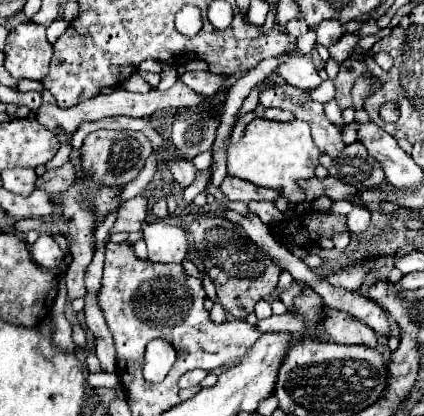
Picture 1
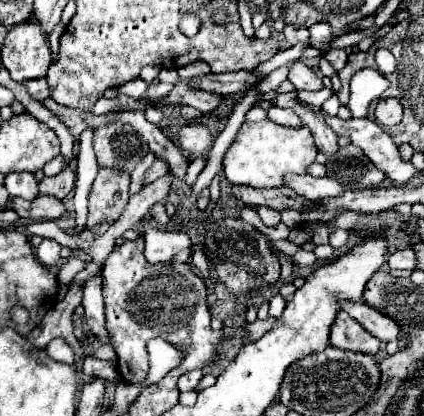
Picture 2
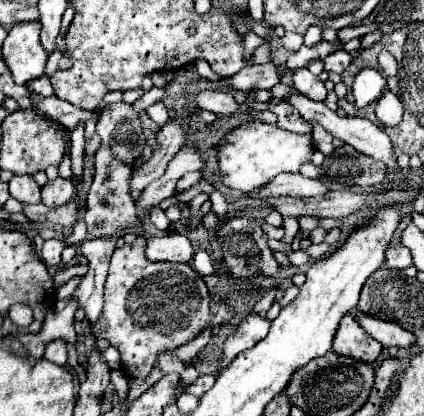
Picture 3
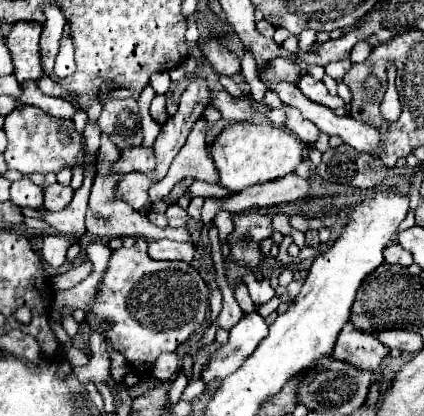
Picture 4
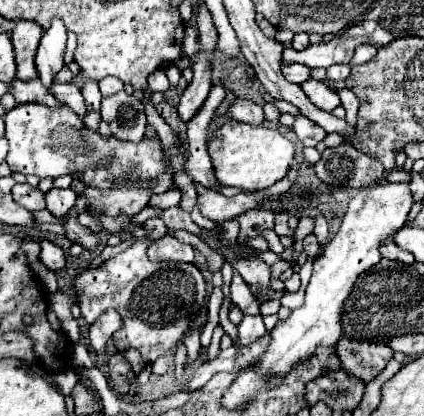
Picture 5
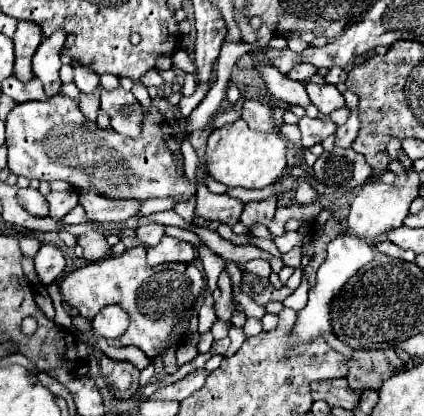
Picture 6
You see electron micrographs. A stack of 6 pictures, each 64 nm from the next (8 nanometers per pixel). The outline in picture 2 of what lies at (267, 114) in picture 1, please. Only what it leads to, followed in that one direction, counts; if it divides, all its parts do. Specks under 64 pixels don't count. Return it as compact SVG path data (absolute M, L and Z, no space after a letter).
M272 106L270 110L268 110L268 118L272 120L272 122L276 122L276 124L282 124L282 126L302 126L302 122L300 122L300 118L296 116L296 112L294 110L284 110L284 108L276 108L276 106Z

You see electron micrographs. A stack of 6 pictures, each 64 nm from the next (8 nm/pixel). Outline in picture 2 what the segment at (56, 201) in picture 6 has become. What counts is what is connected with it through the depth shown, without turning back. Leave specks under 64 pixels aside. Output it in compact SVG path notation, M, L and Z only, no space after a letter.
M64 166L60 174L56 176L44 176L40 182L38 182L38 188L42 194L48 194L48 196L56 196L58 200L66 198L70 194L70 190L74 188L74 182L76 182L76 172L70 168L70 166Z

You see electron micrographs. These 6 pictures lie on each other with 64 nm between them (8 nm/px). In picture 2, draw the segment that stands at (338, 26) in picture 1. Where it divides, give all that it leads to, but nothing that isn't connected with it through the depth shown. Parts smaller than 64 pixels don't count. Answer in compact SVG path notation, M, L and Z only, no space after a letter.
M318 22L318 24L312 24L308 30L310 30L308 42L312 44L312 48L324 50L324 48L334 40L334 38L332 38L332 28L328 28L328 24Z

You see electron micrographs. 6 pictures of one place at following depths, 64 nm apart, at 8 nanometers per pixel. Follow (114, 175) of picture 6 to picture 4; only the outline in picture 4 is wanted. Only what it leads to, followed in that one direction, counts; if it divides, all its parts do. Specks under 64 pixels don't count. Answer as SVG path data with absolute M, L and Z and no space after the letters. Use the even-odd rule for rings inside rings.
M20 106L6 116L4 132L8 138L8 146L4 152L4 160L10 170L18 170L20 174L28 176L34 172L48 174L60 172L64 166L86 162L86 146L84 138L74 130L72 120L56 120L34 106ZM128 148L120 154L120 160L116 164L118 170L122 172L132 172L132 170L140 170L140 172L150 172L154 170L154 154L152 148Z

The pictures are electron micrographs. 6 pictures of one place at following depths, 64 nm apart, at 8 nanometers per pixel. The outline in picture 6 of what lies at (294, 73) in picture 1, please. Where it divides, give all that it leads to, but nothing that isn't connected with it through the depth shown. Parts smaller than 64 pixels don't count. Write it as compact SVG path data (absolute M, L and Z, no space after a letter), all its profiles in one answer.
M308 82L308 84L306 84L306 92L308 92L310 100L316 104L316 108L318 108L324 116L328 116L332 110L338 110L338 108L344 106L344 98L342 98L342 94L336 90L336 86Z

